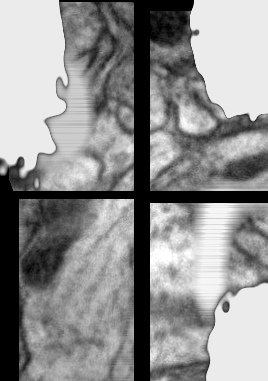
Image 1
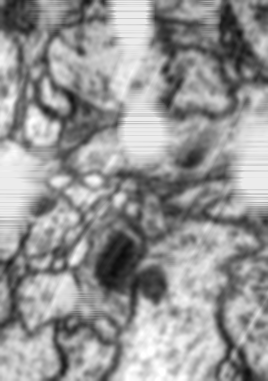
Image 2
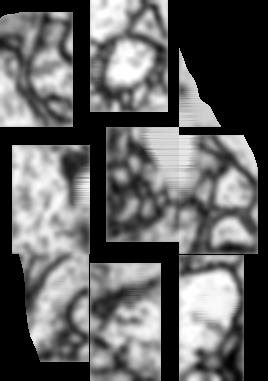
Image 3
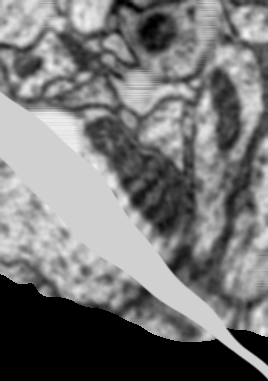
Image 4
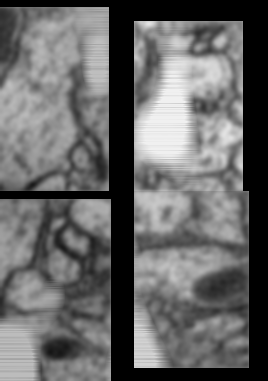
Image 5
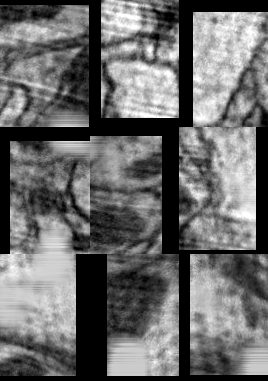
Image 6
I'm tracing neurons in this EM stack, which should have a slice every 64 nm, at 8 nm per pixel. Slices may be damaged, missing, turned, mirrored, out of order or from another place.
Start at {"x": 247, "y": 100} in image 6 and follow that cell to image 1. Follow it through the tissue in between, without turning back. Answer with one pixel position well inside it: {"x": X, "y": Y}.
{"x": 122, "y": 368}

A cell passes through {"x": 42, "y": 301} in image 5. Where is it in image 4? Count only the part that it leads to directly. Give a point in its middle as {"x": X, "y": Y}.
{"x": 257, "y": 24}

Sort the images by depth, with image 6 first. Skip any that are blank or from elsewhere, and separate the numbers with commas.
6, 4, 1, 3, 2, 5

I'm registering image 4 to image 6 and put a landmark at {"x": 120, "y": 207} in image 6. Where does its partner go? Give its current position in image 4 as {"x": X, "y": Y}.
{"x": 179, "y": 49}

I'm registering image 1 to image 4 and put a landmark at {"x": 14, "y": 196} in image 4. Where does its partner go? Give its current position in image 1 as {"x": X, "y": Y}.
{"x": 76, "y": 298}

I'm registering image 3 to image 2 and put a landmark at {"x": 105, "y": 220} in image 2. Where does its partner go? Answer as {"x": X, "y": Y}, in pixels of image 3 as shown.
{"x": 135, "y": 168}

